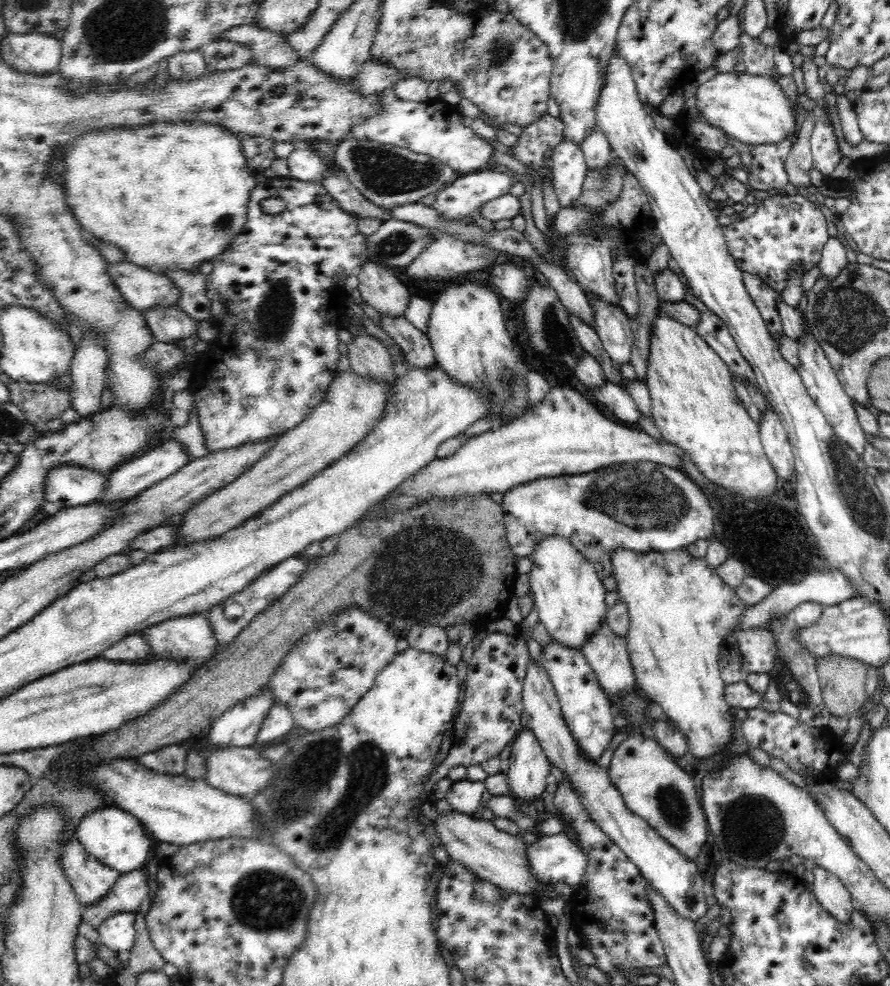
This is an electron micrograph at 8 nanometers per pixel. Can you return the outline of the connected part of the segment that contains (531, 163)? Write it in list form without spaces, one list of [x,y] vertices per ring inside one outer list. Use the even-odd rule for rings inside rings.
[[[546,112],[544,116],[541,118],[538,118],[536,122],[530,123],[529,125],[521,127],[520,134],[517,135],[516,142],[508,147],[508,152],[514,160],[518,160],[522,166],[524,166],[524,172],[525,176],[531,182],[534,184],[535,182],[538,182],[538,180],[542,180],[542,188],[543,188],[543,182],[546,181],[546,178],[549,178],[549,180],[553,180],[553,173],[552,173],[552,166],[548,165],[546,163],[546,160],[550,162],[550,159],[552,159],[552,154],[554,154],[554,150],[556,150],[556,146],[558,146],[558,143],[563,140],[562,138],[563,133],[563,124],[559,120],[559,118],[555,118],[552,114],[549,114]]]

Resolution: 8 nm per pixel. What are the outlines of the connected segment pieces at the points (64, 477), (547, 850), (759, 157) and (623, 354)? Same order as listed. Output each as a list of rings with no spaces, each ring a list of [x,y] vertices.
[[[57,467],[47,481],[46,500],[59,509],[84,506],[100,500],[108,489],[108,475],[81,467]]]
[[[565,832],[552,836],[540,836],[534,844],[528,846],[528,861],[530,861],[530,871],[538,881],[544,884],[562,881],[575,888],[582,882],[588,868],[588,855],[582,851],[575,836],[571,838]]]
[[[782,140],[780,144],[753,146],[749,185],[755,190],[790,188],[790,177],[786,172],[786,158],[793,141]]]
[[[583,291],[588,301],[593,327],[615,366],[620,367],[630,361],[630,352],[634,346],[634,332],[628,313],[619,303],[610,303],[602,297],[596,297]]]

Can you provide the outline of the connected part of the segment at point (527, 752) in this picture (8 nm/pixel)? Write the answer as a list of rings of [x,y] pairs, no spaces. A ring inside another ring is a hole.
[[[519,728],[508,760],[508,794],[517,804],[531,802],[544,790],[552,766],[538,738],[527,728]]]

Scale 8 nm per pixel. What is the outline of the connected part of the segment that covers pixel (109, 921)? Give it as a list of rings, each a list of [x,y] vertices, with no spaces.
[[[121,912],[102,921],[97,929],[102,945],[113,952],[129,952],[136,939],[136,917],[133,912]]]

